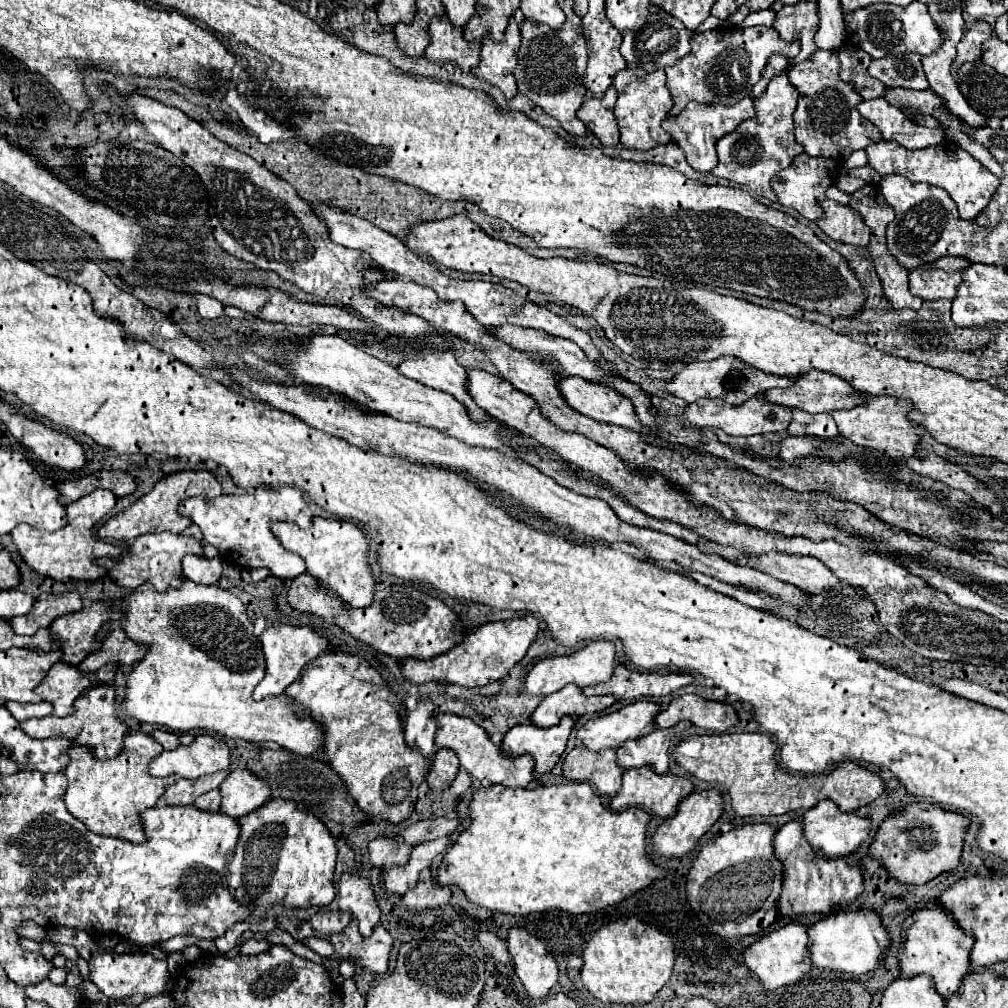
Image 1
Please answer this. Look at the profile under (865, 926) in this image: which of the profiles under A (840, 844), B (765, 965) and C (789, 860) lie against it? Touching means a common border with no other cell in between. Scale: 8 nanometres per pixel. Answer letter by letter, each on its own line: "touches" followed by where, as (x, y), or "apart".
A: apart
B: touches (808, 947)
C: touches (838, 909)

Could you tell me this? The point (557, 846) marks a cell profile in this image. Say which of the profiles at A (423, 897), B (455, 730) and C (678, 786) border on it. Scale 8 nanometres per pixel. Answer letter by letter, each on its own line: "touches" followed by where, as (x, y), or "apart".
A: touches (441, 884)
B: touches (510, 787)
C: touches (636, 807)

